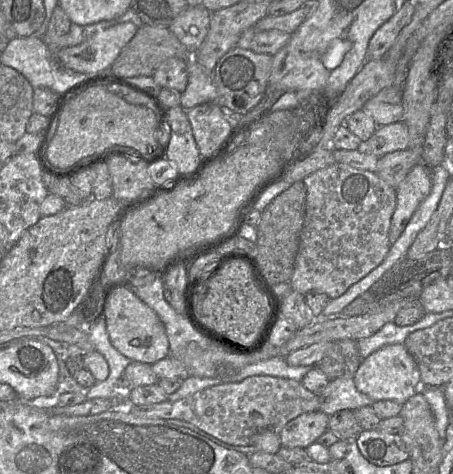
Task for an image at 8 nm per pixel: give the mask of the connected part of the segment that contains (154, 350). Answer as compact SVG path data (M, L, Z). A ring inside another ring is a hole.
M116 285L110 289L103 318L111 344L131 362L152 365L169 356L169 341L164 324L155 311L140 300L127 285Z

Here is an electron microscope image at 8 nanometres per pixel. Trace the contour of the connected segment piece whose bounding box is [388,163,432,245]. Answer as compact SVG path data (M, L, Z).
M423 163L411 168L396 188L397 203L392 215L389 243L393 245L404 231L407 223L432 188L431 169Z

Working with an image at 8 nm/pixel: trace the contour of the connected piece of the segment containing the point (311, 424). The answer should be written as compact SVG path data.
M315 411L301 414L289 421L280 431L281 446L307 448L328 429L327 414Z

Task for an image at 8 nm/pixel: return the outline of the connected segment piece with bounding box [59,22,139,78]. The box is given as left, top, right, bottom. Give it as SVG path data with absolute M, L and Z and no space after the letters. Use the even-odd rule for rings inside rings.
M124 22L102 30L80 45L61 50L59 63L88 75L86 78L112 72L113 63L138 29L132 22Z

